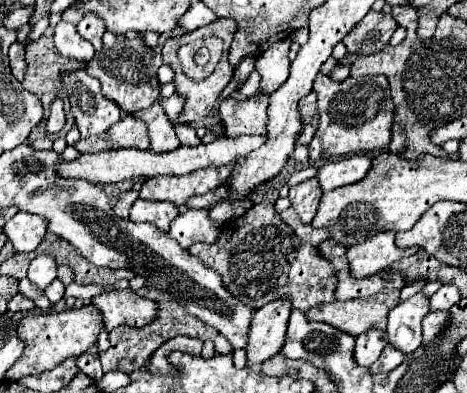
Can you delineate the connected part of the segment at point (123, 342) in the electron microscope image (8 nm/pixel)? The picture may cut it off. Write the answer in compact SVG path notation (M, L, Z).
M145 287L139 293L145 295L145 297L149 297L149 299L153 299L157 303L159 313L157 313L157 317L149 325L145 325L141 329L137 329L137 327L115 327L109 333L111 347L107 351L99 353L99 359L101 359L101 365L103 365L103 371L105 373L109 373L109 371L131 373L131 371L139 369L141 365L145 365L145 361L149 361L149 357L155 353L155 349L163 341L167 341L171 337L177 337L177 335L189 335L189 337L197 337L201 341L213 341L215 343L215 353L231 353L233 351L231 343L225 337L221 337L215 329L209 329L207 325L203 325L201 321L197 321L197 317L185 313L185 309L169 293L155 291L155 289L149 289L149 287Z

